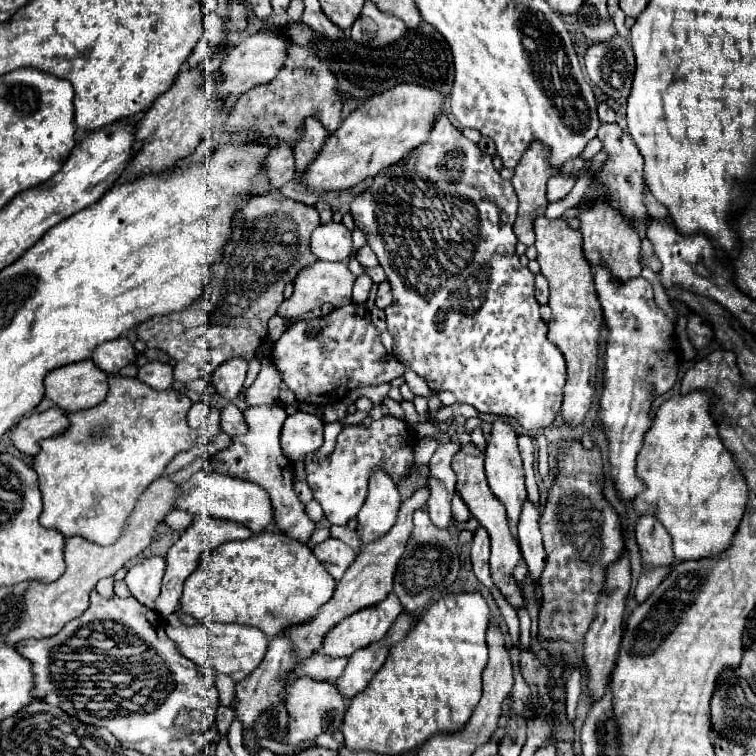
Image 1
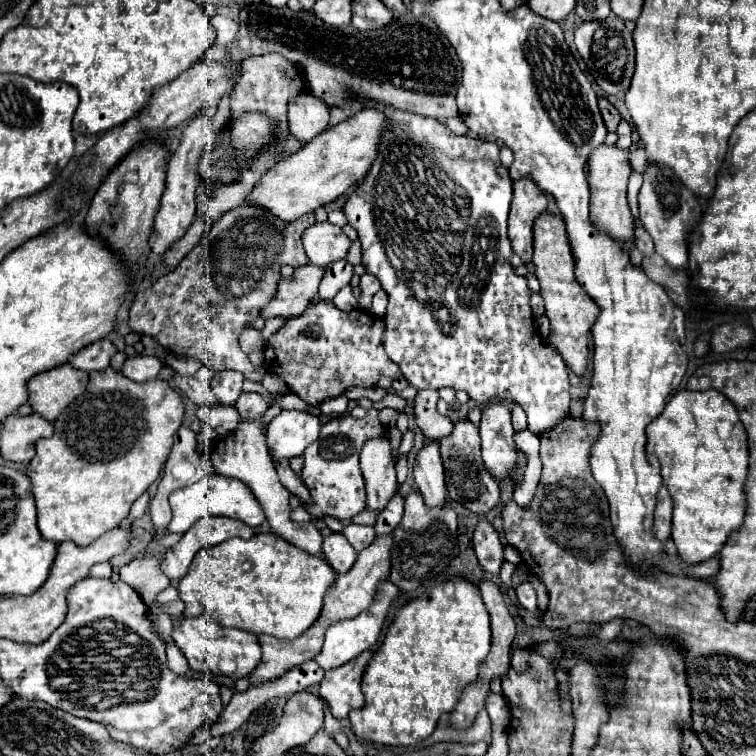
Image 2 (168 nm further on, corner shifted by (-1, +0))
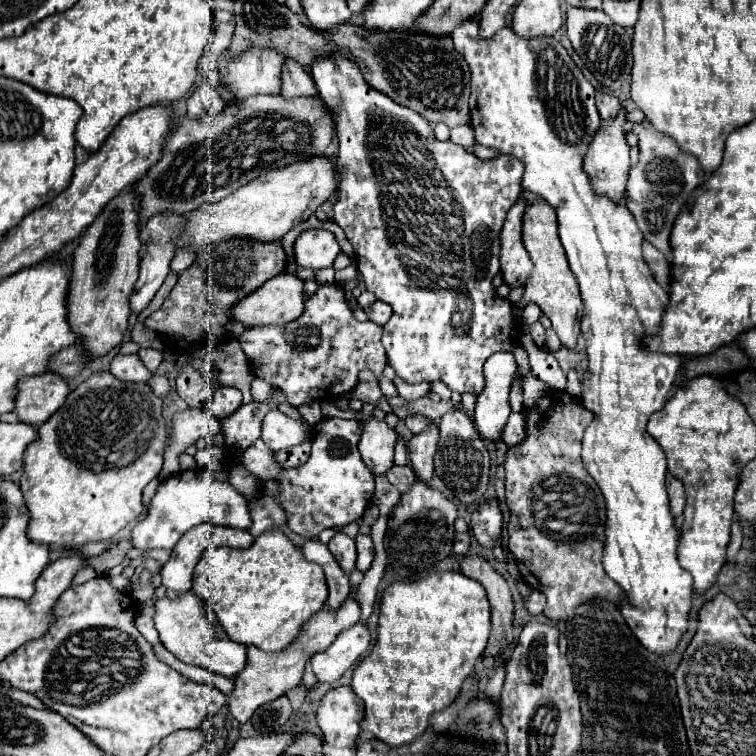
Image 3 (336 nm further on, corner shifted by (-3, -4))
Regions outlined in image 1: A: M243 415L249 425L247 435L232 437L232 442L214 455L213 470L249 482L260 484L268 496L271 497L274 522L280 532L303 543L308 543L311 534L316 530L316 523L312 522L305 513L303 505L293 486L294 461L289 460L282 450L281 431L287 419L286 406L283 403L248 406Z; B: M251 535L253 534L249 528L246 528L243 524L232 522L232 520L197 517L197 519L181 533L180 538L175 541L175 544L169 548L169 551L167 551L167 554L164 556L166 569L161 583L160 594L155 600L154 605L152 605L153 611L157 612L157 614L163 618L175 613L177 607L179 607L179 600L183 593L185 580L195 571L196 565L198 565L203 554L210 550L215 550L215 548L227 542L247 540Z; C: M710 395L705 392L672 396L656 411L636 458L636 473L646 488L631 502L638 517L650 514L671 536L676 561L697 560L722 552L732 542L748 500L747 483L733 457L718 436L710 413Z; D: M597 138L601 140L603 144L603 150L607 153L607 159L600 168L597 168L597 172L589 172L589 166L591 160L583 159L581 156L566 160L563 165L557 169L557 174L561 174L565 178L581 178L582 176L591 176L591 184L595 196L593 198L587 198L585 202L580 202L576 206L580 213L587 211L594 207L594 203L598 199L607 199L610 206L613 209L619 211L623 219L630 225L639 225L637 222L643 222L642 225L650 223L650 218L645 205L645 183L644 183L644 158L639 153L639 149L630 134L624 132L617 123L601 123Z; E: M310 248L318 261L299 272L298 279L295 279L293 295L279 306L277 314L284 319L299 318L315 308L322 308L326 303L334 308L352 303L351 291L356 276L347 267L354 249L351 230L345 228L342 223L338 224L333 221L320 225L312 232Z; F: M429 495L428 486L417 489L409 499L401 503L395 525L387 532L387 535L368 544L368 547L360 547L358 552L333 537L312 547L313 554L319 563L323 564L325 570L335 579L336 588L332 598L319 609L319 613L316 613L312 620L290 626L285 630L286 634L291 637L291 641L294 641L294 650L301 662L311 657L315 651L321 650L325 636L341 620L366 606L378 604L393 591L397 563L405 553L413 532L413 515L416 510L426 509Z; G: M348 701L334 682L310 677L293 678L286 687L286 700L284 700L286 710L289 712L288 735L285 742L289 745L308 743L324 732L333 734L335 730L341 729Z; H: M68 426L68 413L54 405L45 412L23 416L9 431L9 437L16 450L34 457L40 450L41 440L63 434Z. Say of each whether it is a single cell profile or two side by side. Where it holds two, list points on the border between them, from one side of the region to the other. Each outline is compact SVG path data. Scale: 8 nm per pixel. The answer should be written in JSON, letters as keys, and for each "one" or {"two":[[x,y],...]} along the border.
{"A":"one","B":"one","C":"one","D":"one","E":{"two":[[318,260],[341,261],[347,264]]},"F":{"two":[[357,552],[348,568],[338,583]]},"G":"one","H":"one"}

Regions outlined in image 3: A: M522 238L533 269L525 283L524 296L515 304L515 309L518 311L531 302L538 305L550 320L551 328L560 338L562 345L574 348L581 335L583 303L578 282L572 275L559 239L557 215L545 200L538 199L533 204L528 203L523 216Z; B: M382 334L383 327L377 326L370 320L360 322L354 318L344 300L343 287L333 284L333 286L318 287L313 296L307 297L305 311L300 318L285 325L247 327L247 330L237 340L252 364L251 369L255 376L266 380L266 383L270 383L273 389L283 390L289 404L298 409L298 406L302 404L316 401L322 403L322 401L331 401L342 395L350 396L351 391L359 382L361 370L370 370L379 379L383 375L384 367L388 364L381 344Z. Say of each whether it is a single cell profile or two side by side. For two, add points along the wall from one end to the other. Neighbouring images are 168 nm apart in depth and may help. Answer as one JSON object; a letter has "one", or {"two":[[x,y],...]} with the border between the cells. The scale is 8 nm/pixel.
{"A":"one","B":"one"}

